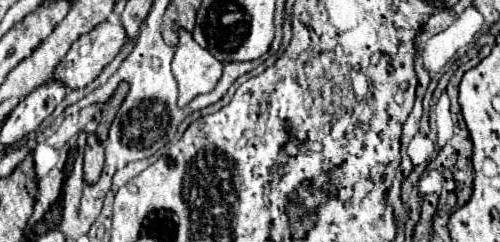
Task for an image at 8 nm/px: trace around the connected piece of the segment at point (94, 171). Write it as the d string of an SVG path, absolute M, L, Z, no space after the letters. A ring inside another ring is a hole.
M90 134L84 152L84 182L96 184L98 176L102 174L102 168L104 168L104 146L96 140L94 134Z

